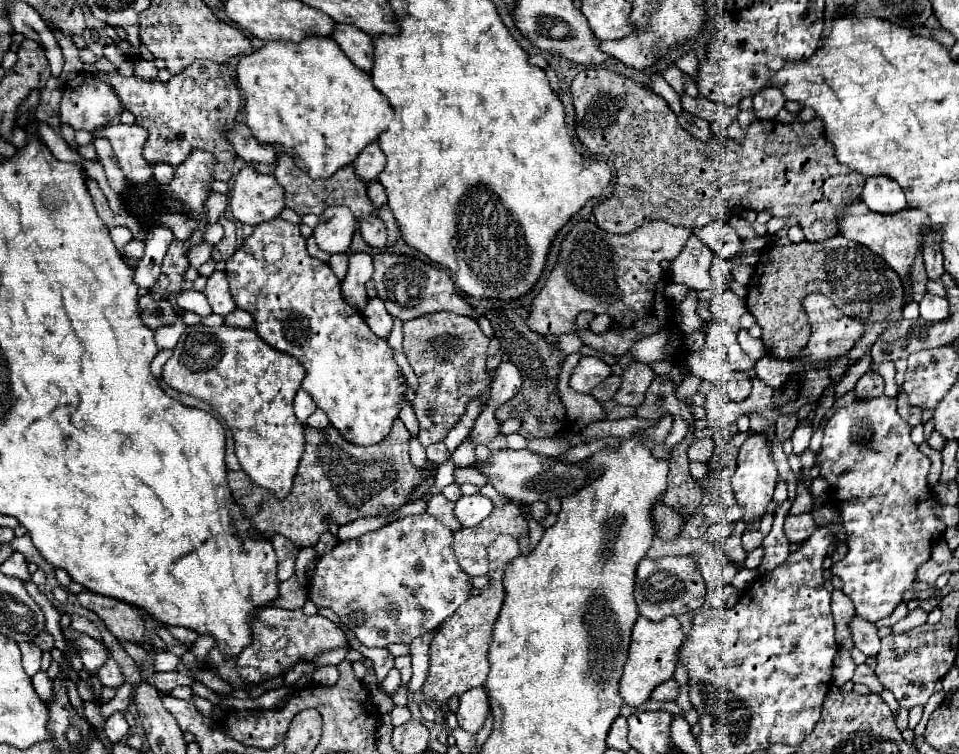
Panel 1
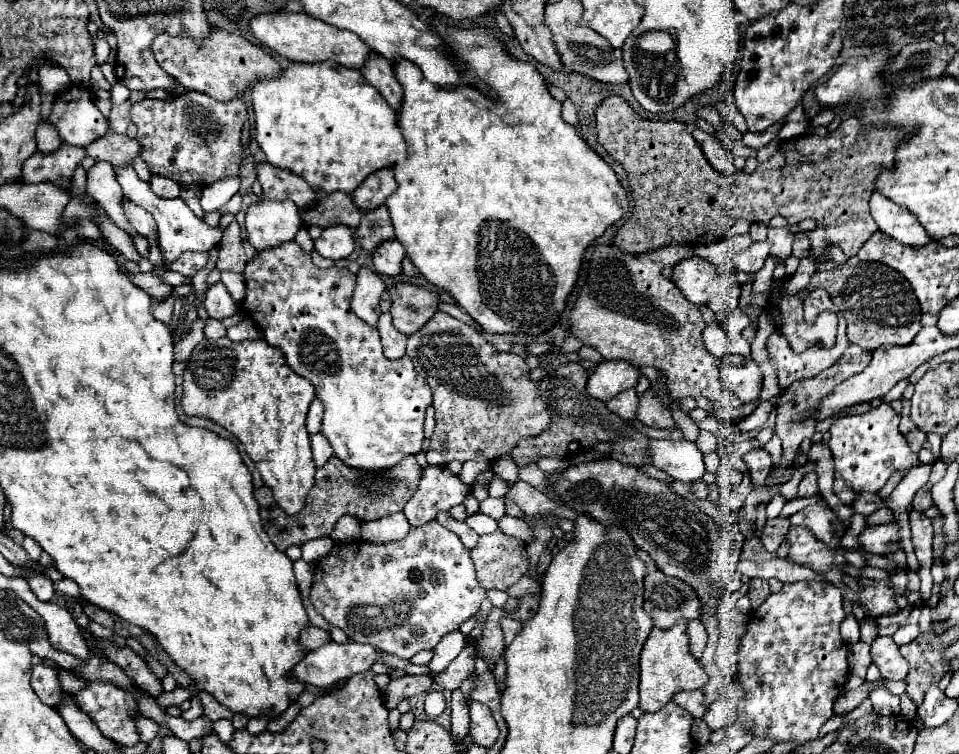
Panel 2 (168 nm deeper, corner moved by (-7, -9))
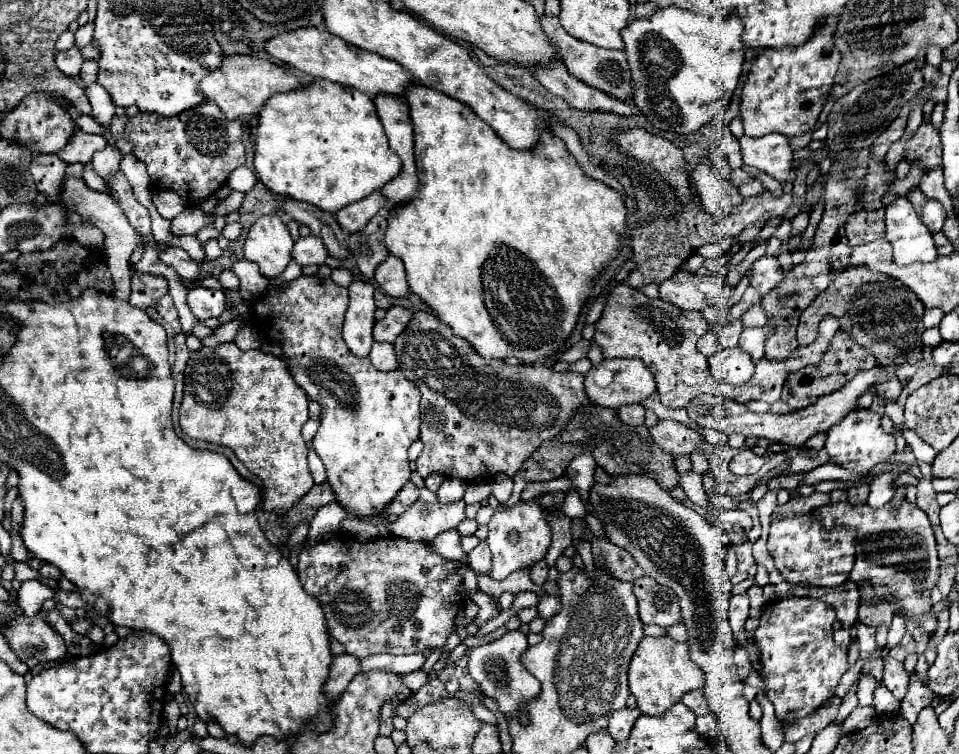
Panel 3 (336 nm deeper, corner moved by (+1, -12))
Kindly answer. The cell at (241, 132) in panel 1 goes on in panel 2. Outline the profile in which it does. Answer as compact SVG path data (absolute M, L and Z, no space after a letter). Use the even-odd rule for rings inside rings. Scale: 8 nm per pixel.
M256 162L256 174L262 184L264 196L270 200L290 198L298 208L306 208L316 200L316 192L306 184L306 180L292 174L290 170L276 168L268 162Z

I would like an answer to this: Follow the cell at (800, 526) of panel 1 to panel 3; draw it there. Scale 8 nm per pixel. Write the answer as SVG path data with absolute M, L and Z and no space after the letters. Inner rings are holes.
M810 513L790 515L782 519L774 519L770 525L768 551L774 557L774 563L782 577L788 583L816 585L816 587L840 587L846 583L854 559L856 559L856 531L848 527L834 527L826 531Z

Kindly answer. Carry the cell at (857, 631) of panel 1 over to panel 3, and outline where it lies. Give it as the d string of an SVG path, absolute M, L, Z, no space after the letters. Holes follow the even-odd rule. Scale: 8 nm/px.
M886 657L884 659L884 679L882 679L882 683L894 693L894 697L898 701L902 701L906 697L908 681L910 681L910 677L908 677L904 665L900 661L896 661L896 659Z

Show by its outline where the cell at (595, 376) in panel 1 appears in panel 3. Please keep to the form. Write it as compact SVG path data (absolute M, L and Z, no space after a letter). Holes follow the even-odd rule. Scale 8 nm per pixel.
M604 359L600 365L594 365L586 373L584 387L586 387L588 397L596 405L608 407L608 409L618 409L622 405L642 403L644 399L648 399L656 391L656 381L654 381L652 373L648 371L648 367L638 359ZM604 373L608 373L608 377L604 377Z

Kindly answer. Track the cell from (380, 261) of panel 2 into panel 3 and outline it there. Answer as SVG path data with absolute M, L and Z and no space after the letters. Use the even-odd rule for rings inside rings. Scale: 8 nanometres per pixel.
M390 255L378 267L374 279L380 285L380 289L392 297L406 297L410 293L406 273L404 273L404 263L400 263L400 259L396 259L394 255Z

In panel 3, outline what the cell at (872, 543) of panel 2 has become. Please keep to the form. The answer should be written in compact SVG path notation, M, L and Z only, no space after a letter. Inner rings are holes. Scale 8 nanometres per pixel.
M906 499L898 507L894 507L894 503L890 501L880 509L872 509L870 505L836 503L812 511L812 517L820 519L820 523L824 523L826 527L846 525L862 533L862 557L856 559L856 571L850 573L848 581L886 587L886 591L872 593L874 601L888 601L894 613L902 609L902 615L908 621L914 621L922 629L922 633L926 633L928 637L936 635L938 617L932 611L930 593L940 577L940 561L932 525L928 521L928 515L918 505L912 505Z

